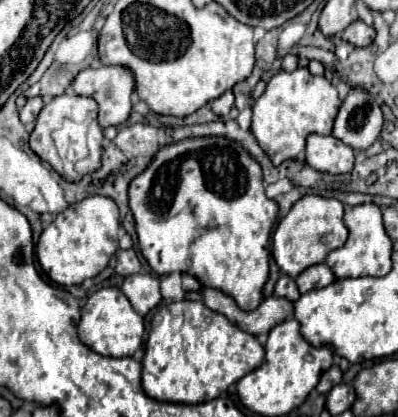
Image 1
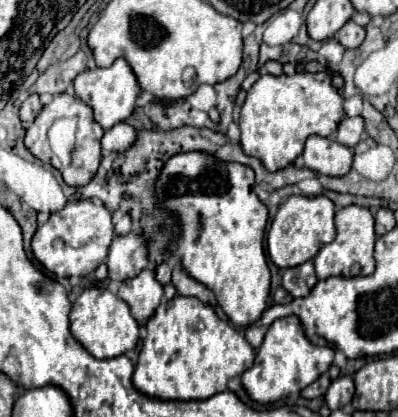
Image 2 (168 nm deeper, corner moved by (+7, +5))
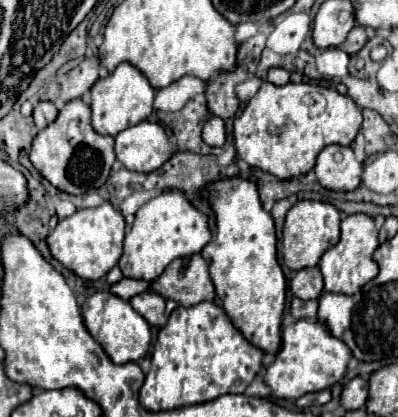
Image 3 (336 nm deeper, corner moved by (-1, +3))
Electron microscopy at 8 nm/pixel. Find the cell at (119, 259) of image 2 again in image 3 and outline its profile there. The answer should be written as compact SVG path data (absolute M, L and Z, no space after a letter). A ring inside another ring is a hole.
M166 190L150 198L136 212L134 224L126 232L124 254L118 266L126 278L150 282L158 278L164 272L164 268L176 258L184 260L186 264L194 254L198 254L210 242L210 238L212 234L208 228L208 216L196 210L182 190Z

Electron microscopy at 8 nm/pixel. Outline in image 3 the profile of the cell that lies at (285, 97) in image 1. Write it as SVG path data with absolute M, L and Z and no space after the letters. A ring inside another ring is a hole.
M262 82L260 90L250 100L246 110L234 120L232 136L234 136L236 160L244 160L248 166L268 172L278 180L298 178L314 168L316 158L324 146L330 144L350 146L360 126L362 126L360 108L354 104L350 96L336 92L333 87L292 84L292 82L288 82L286 86L274 86L270 82ZM315 92L326 99L326 108L322 114L311 116L305 99ZM292 108L294 108L294 119ZM272 126L284 126L284 128L280 128L280 134L276 134L276 128Z

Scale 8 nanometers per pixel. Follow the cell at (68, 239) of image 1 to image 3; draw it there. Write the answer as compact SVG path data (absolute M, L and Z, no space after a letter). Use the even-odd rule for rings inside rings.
M102 202L96 208L76 210L72 216L58 222L58 226L48 236L48 248L52 256L62 262L68 270L84 280L98 280L106 276L122 256L122 240L124 240L124 218L110 204Z

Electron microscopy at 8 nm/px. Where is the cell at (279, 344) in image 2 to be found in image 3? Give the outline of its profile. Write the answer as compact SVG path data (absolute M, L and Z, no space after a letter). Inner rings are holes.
M298 320L296 324L282 330L282 348L276 354L276 360L266 370L264 380L272 388L272 396L296 400L308 392L320 392L340 382L346 374L350 358L352 352L348 350L348 346L338 338L332 338L332 334L328 334L328 330L320 326L320 322Z

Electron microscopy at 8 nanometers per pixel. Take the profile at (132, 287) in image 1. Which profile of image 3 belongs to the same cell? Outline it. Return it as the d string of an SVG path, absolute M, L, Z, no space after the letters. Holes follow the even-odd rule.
M142 292L142 294L136 294L130 300L130 304L138 314L142 314L146 318L148 324L152 324L152 326L164 326L166 324L166 316L164 316L166 300L162 296L152 294L152 292Z

